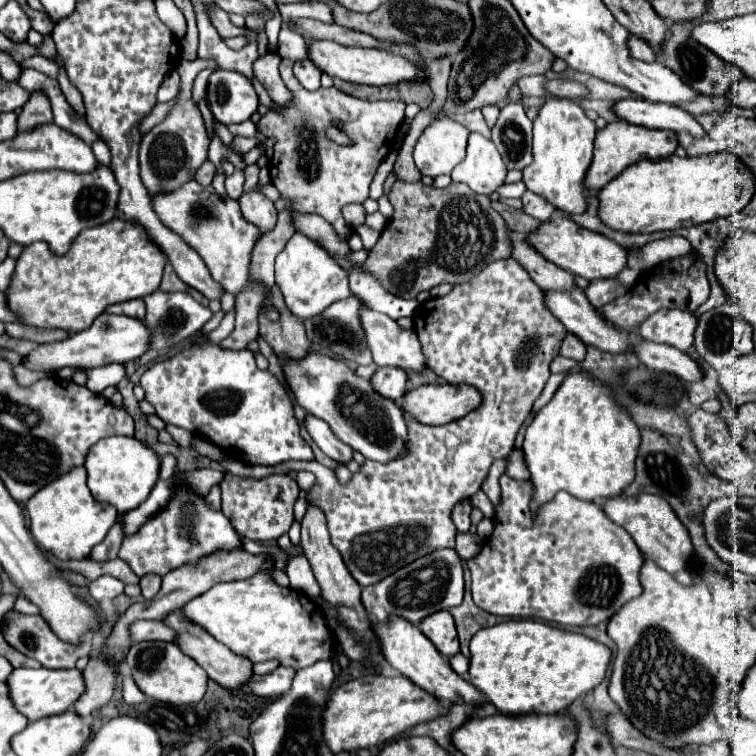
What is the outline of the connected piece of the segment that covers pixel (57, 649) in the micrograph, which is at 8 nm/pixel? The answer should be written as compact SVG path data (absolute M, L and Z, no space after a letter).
M10 610L6 614L8 618L8 628L4 630L4 638L18 650L22 652L24 656L28 658L34 658L38 660L44 668L52 668L52 670L68 670L68 668L74 668L76 660L84 654L90 654L90 648L92 648L92 634L84 636L84 642L80 646L70 646L66 642L62 642L52 630L50 626L46 624L46 620L42 620L42 616L24 616L24 614L18 614L14 610Z

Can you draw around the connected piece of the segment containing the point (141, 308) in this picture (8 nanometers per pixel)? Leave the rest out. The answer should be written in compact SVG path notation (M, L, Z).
M136 298L136 300L126 300L126 302L120 302L120 304L112 304L106 308L108 314L126 314L126 316L132 316L132 318L144 318L146 316L146 304L142 298Z

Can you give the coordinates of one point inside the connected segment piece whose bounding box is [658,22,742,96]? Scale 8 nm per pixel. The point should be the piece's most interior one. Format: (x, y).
(697, 66)

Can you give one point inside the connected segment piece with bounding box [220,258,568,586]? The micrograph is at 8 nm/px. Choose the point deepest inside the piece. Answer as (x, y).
(495, 333)

